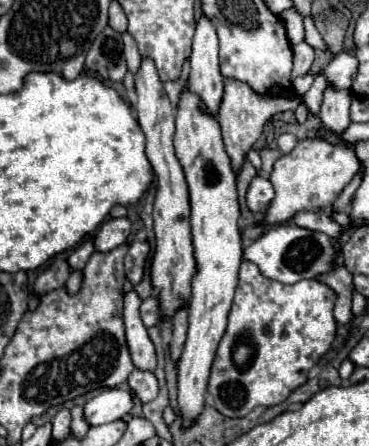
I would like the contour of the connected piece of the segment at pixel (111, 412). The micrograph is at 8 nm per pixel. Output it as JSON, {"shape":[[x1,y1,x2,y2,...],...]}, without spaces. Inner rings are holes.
{"shape":[[105,389,85,403,85,419,89,425,111,423,125,417,133,405,133,393,129,389]]}

